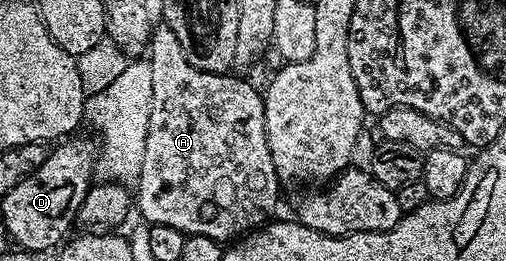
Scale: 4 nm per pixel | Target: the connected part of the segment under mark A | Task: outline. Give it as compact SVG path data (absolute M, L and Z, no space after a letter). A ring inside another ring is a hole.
M165 22L160 23L160 28L158 25L152 31L149 63L153 70L153 106L149 116L149 138L145 140L145 162L141 166L141 174L137 181L137 187L139 187L139 192L137 188L137 212L147 219L144 221L148 225L173 226L187 236L204 236L220 242L234 241L252 230L264 227L276 215L274 212L275 207L279 204L281 181L275 172L273 158L269 154L269 142L265 134L263 97L260 89L257 90L253 85L238 80L235 74L197 70L197 66L193 66L193 62L189 62L189 58L185 58L185 50L181 50L181 42L177 42L177 34L173 34L173 30Z

